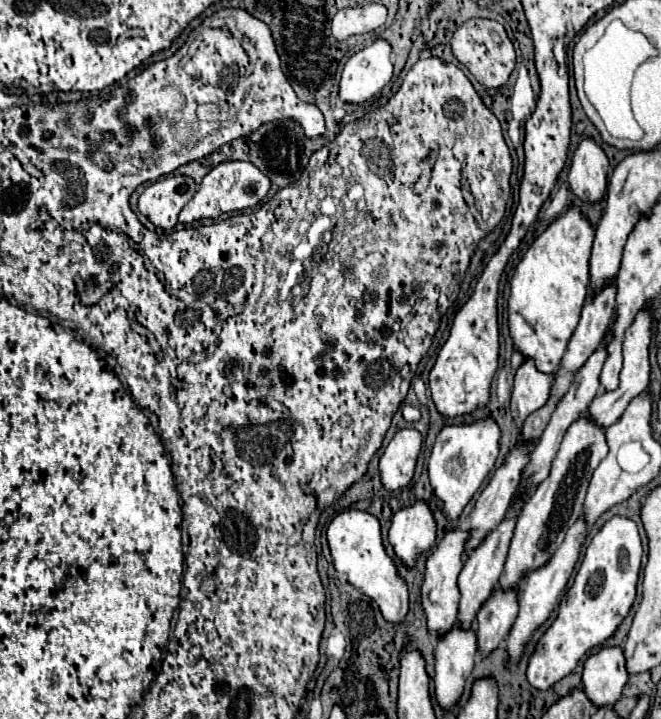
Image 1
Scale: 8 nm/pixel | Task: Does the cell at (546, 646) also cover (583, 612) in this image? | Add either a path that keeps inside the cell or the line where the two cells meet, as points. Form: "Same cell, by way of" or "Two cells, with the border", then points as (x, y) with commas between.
Same cell, by way of (568, 635)

